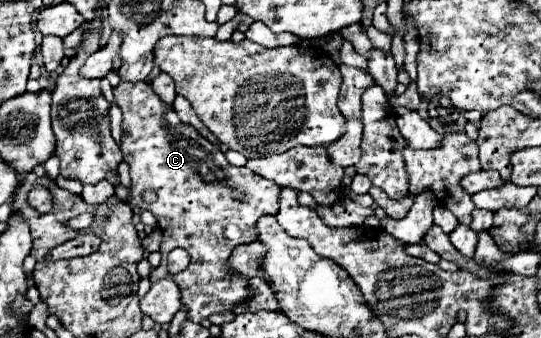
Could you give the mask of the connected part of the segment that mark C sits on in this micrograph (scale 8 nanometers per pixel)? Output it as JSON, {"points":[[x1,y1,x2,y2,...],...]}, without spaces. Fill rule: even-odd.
{"points":[[121,82,117,88,113,88,113,94,115,94,115,104,123,112,121,152,123,152,123,160,131,166,131,204,153,212,163,232,163,242,159,250,163,260,151,272,149,280,157,282,161,278,171,276,167,270,167,254,173,248,183,248,191,254,191,264,183,272,173,274,173,280,183,290,181,300,189,308,189,320,201,322,215,312,231,310,235,304,247,298,247,280,233,276,225,268,225,262,231,256,231,250,235,246,249,244,255,240,255,222,261,216,277,214,281,188,275,182,265,180,263,176,257,176,245,166,243,168,231,166,225,154,217,148,217,144,211,144,195,128,191,128,189,124,183,124,173,112,173,108,165,104,147,82],[147,188,157,194,157,200,153,204,147,204,141,196,143,190]]}

